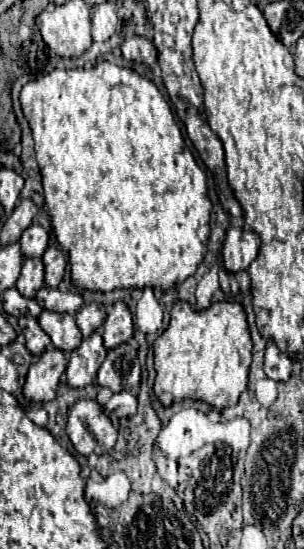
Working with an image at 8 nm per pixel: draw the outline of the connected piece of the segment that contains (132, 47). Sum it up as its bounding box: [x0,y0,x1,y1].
[121,36,157,66]

